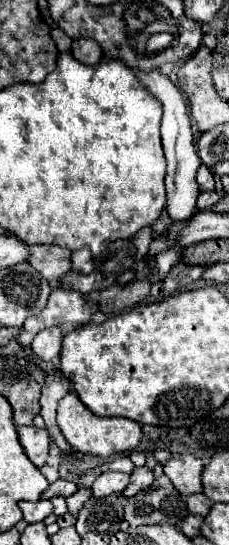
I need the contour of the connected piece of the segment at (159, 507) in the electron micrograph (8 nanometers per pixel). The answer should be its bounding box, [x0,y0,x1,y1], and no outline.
[122,476,188,526]

